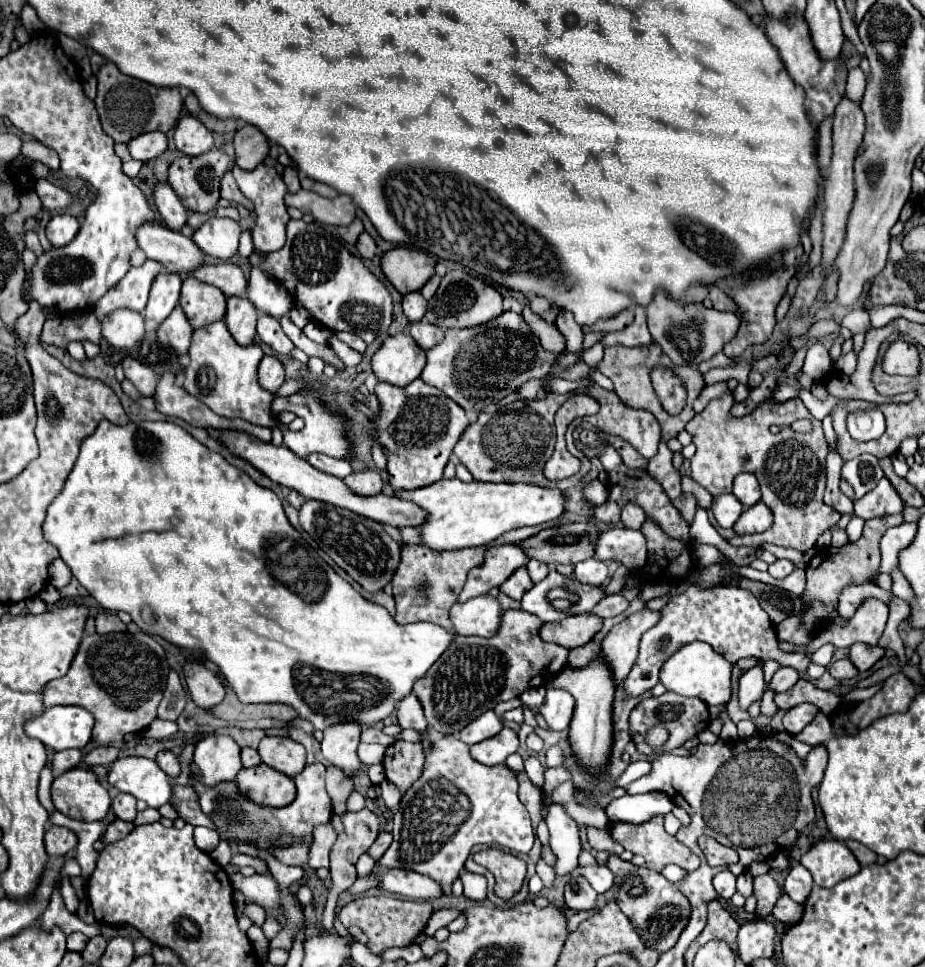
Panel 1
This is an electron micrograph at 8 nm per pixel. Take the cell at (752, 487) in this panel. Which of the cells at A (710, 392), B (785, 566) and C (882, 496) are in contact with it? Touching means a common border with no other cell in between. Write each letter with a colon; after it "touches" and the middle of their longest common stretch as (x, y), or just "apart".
A: apart
B: apart
C: apart

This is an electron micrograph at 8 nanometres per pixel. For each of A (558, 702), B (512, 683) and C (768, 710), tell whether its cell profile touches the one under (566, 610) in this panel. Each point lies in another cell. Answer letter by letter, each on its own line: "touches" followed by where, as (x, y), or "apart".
A: apart
B: touches (533, 614)
C: apart

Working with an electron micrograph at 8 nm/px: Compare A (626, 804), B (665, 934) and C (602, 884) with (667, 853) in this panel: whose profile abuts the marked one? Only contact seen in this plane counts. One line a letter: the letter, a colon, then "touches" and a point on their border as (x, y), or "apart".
A: touches (637, 823)
B: touches (652, 868)
C: apart

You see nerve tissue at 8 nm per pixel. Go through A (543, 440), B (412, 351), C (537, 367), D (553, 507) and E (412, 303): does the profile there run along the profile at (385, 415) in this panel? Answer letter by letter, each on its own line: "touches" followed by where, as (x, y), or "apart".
A: touches (459, 438)
B: touches (398, 386)
C: touches (444, 394)
D: touches (419, 487)
E: apart

